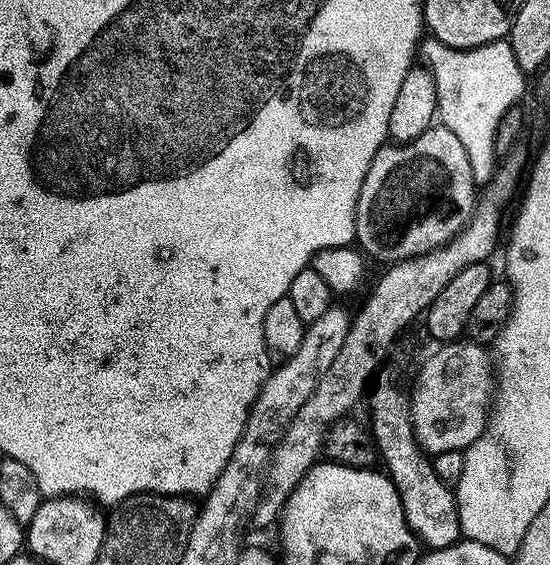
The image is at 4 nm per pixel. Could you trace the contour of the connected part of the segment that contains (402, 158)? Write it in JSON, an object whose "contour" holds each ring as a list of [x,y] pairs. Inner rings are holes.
{"contour":[[[434,123],[418,139],[385,143],[374,155],[366,179],[362,179],[362,191],[356,204],[355,244],[369,258],[383,263],[405,261],[418,255],[426,255],[454,239],[466,227],[478,200],[478,182],[474,179],[466,147],[458,135],[442,123]]]}

